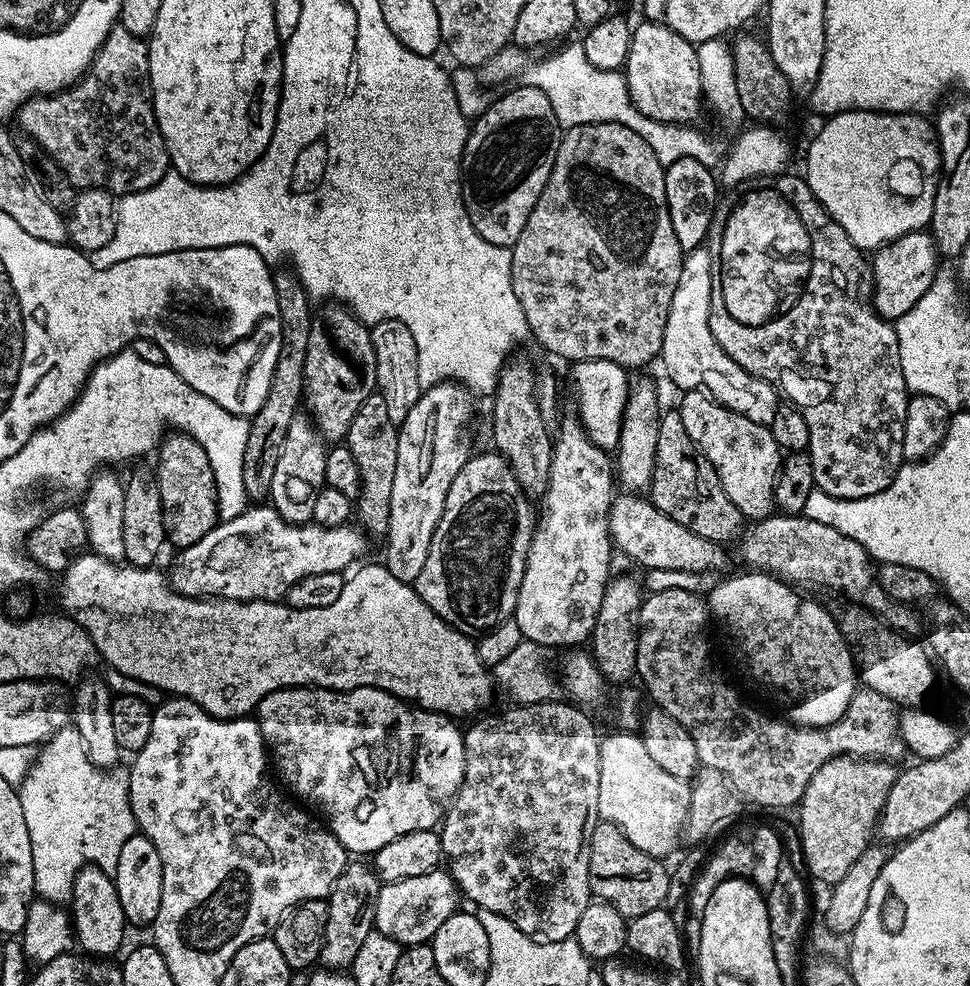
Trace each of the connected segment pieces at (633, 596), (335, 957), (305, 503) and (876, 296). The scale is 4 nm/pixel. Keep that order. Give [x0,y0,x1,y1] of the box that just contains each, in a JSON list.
[[590,576,642,685],[319,859,382,970],[268,414,326,524],[870,230,938,322]]

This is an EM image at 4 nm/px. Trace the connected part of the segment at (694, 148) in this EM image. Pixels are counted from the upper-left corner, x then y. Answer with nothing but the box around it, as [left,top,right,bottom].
[518,43,720,167]

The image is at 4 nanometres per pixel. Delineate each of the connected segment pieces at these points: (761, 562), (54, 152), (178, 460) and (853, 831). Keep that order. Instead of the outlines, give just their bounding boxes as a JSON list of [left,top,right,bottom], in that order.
[[739,514,922,637],[18,27,170,197],[154,431,218,550],[800,756,897,884]]

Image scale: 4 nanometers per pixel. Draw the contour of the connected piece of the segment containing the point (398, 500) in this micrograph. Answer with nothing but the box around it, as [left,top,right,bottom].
[386,382,473,585]

